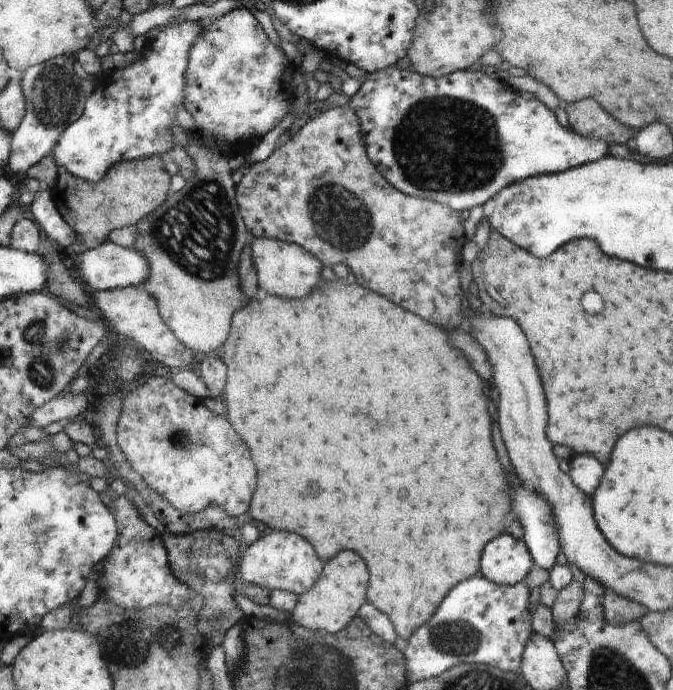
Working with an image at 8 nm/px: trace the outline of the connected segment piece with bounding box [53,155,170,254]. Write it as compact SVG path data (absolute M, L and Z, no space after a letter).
M162 155L138 158L137 161L118 162L108 170L100 182L90 182L69 171L58 173L53 186L53 200L66 224L76 232L78 242L69 248L70 252L81 254L83 251L100 246L109 240L113 230L134 226L150 212L156 212L168 196L170 176L162 168Z

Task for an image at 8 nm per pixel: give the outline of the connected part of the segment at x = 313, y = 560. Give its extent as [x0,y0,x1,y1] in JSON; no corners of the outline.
[238,532,322,595]

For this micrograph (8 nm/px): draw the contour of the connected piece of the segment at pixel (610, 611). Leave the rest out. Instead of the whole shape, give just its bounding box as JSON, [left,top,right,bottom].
[605,588,650,626]

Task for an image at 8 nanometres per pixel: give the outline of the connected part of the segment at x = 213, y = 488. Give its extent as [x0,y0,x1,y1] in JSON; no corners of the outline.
[117,375,256,518]

